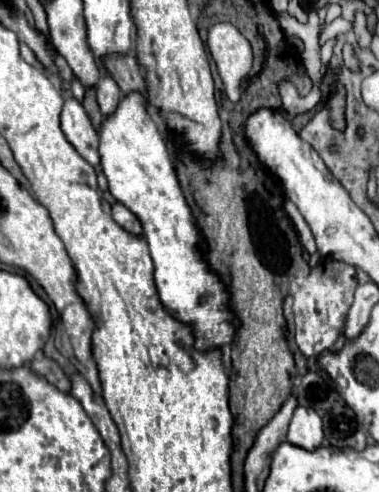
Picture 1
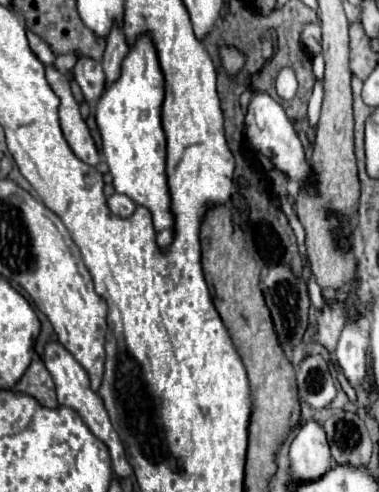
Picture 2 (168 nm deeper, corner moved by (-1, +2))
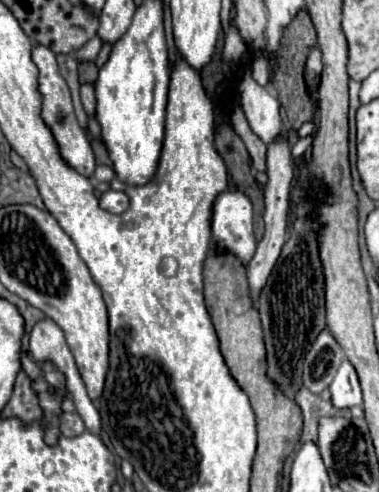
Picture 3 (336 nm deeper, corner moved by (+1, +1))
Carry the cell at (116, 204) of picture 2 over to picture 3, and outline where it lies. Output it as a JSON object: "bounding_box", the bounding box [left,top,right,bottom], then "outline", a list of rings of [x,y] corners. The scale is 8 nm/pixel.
{"bounding_box":[100,190,128,214],"outline":[[[108,190],[102,194],[100,198],[100,206],[108,212],[114,212],[114,214],[122,214],[126,208],[128,208],[128,196],[126,192],[118,192],[118,190]]]}

